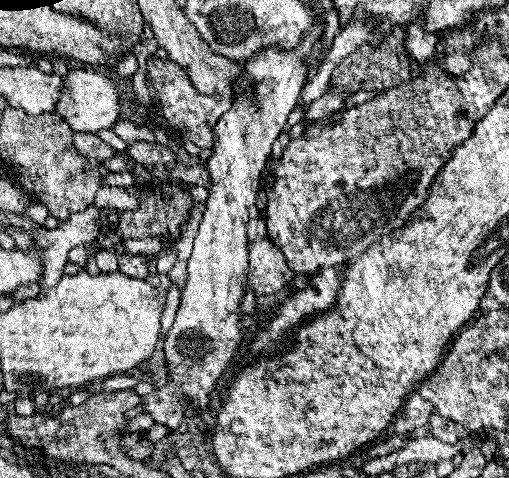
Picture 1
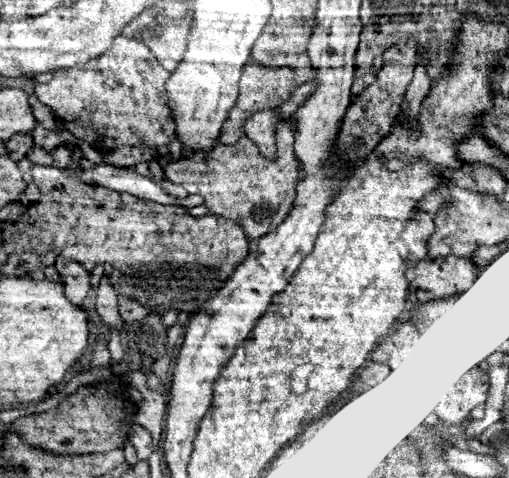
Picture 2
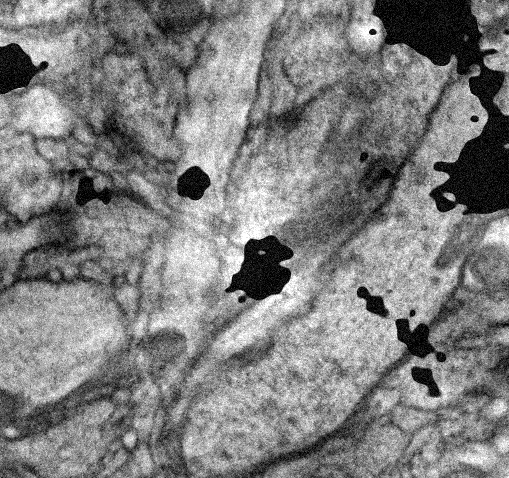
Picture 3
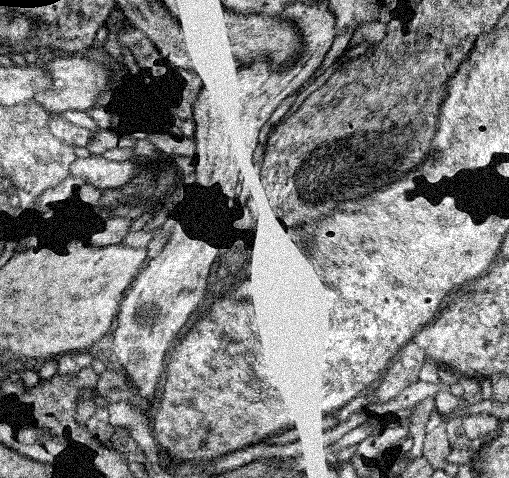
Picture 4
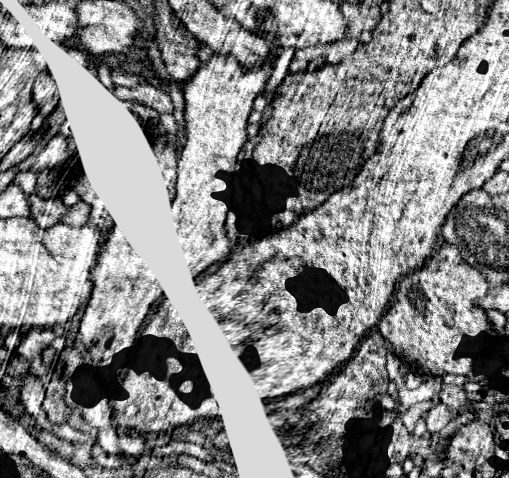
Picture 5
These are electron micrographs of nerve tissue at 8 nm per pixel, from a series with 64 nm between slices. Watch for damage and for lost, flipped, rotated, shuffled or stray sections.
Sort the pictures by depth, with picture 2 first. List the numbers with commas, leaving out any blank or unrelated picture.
2, 3, 1, 4, 5

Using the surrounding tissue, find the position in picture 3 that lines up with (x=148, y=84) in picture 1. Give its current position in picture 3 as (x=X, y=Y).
(x=105, y=84)

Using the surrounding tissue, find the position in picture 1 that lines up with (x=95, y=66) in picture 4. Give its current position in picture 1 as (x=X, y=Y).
(x=126, y=86)

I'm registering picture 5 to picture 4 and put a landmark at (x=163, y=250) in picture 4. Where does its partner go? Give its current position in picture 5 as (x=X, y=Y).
(x=108, y=235)

